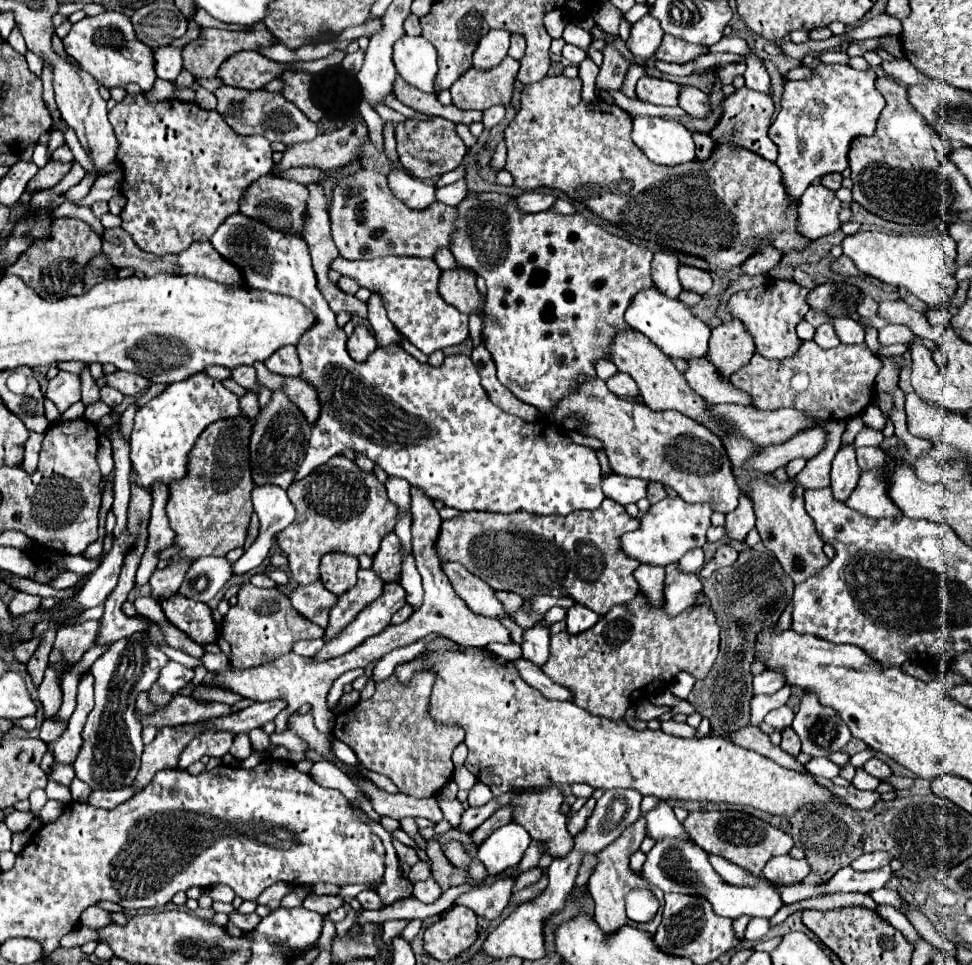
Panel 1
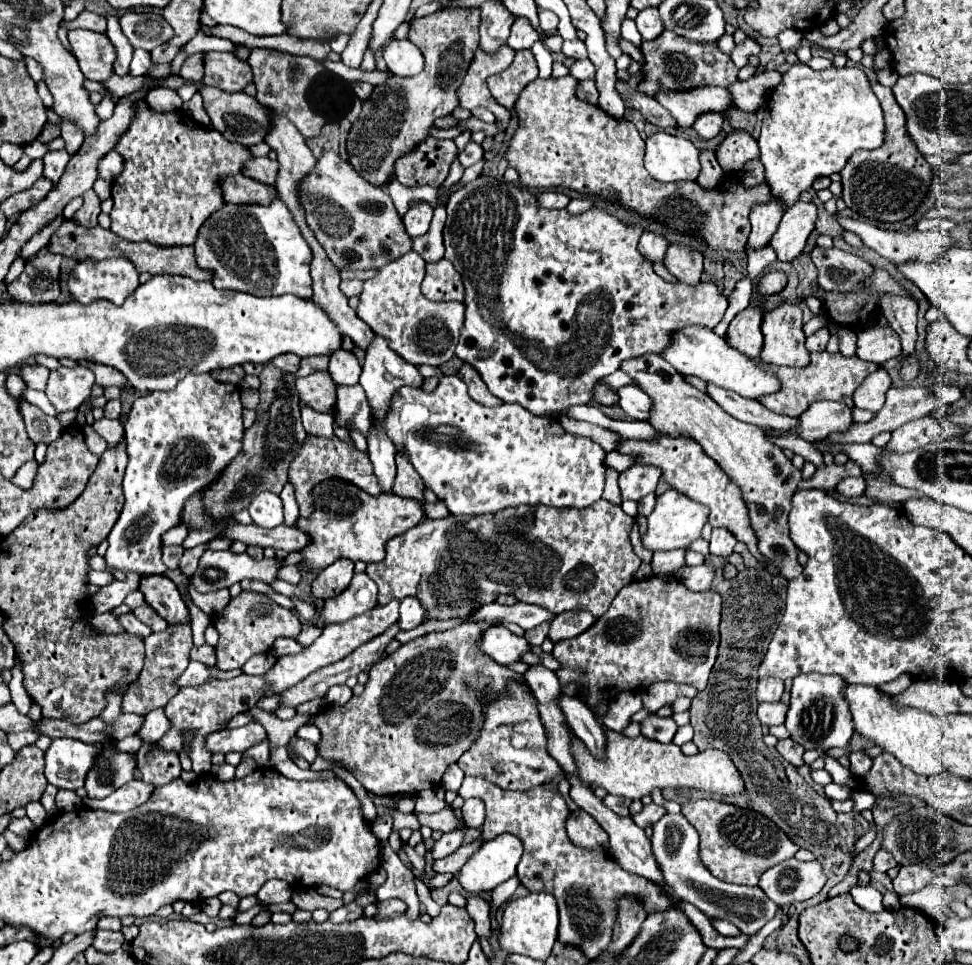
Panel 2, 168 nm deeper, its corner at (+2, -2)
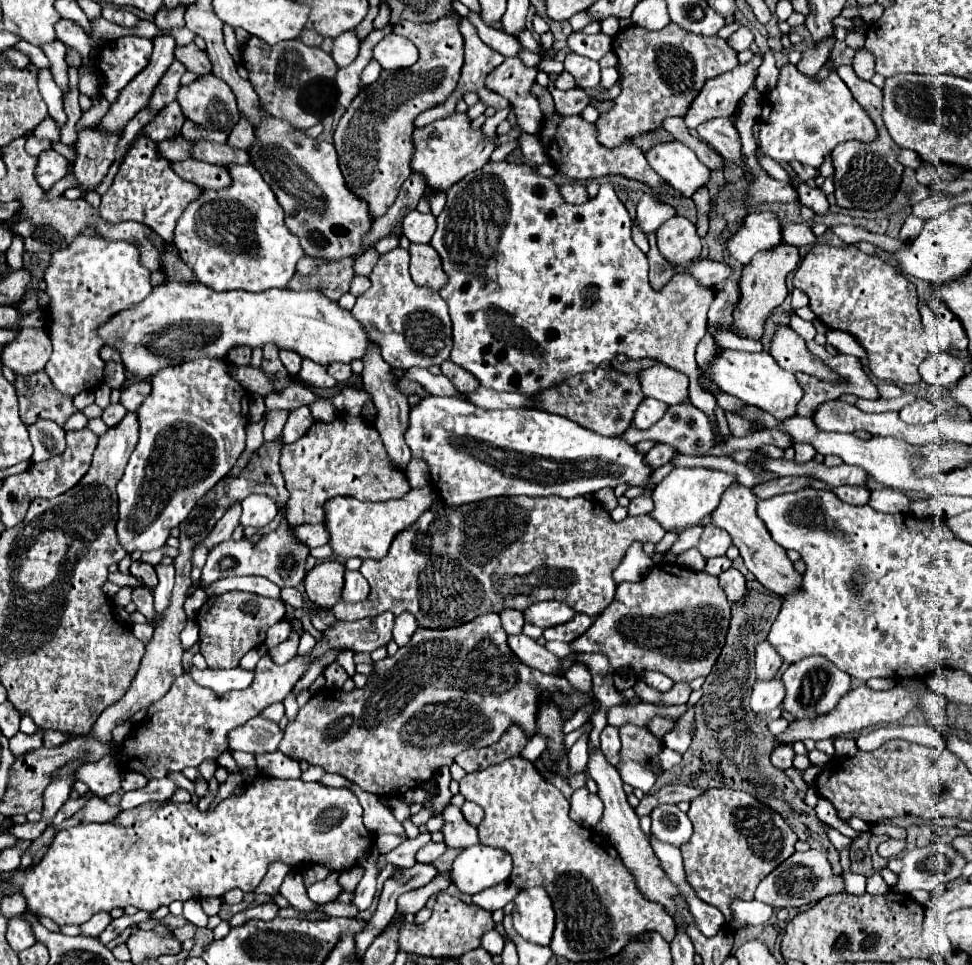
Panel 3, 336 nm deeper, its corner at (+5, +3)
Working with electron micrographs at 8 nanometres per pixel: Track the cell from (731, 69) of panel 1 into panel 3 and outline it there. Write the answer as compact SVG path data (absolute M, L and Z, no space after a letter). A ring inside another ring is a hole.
M670 23L660 31L646 31L636 25L620 29L614 37L614 53L618 55L618 67L622 69L622 91L616 97L614 107L596 121L598 141L604 147L616 147L624 137L636 137L658 129L668 115L684 117L688 105L708 79L738 65L736 51L730 49L724 39L718 35L694 35L676 23Z

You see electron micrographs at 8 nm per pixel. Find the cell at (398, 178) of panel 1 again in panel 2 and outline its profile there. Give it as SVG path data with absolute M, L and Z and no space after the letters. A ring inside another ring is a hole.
M421 202L421 204L411 206L409 212L407 212L405 218L403 218L403 224L405 224L407 234L409 234L411 238L427 234L429 224L431 224L431 216L433 216L433 208L431 208L429 204Z

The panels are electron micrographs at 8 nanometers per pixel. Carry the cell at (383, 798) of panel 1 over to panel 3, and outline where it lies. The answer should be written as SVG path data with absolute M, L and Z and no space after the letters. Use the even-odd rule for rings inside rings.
M448 805L442 813L442 833L444 833L444 841L448 847L470 847L478 843L478 829L472 827L470 823L466 823L466 819L462 817L460 809L454 805Z

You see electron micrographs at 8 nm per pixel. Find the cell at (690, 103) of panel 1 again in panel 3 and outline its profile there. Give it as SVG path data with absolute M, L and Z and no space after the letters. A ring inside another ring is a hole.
M710 119L698 125L698 135L702 141L706 141L710 147L714 147L724 159L730 159L734 163L744 163L742 151L740 151L740 135L730 119Z

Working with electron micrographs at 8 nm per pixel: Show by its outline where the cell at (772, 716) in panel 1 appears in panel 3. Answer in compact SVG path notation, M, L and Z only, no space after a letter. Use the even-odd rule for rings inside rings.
M770 679L770 681L756 681L752 689L752 699L750 707L758 715L766 715L776 711L782 701L784 701L784 685L780 679Z

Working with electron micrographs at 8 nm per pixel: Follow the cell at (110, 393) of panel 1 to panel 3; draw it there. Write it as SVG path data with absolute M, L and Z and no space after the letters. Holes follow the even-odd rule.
M114 403L114 405L108 405L108 407L104 409L104 413L102 413L102 419L104 419L104 423L106 423L108 427L112 427L112 425L120 423L124 415L126 415L126 409L124 409L124 405L122 405L122 403Z

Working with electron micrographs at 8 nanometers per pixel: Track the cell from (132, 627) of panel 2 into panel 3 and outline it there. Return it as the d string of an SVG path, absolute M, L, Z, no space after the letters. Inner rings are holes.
M136 623L136 625L132 625L132 633L134 633L142 643L150 643L152 631L154 631L154 627L152 627L150 623Z

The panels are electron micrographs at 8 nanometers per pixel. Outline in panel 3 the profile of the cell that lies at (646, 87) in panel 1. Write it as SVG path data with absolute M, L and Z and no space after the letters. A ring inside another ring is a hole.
M754 57L746 65L738 65L732 71L708 79L698 97L692 101L684 121L688 129L696 129L700 123L714 117L730 117L736 111L738 101L752 87L762 57Z

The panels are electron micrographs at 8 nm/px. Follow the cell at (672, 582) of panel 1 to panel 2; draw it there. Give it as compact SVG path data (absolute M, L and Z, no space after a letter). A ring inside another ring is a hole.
M701 564L701 566L683 566L677 574L675 574L689 590L693 592L701 592L701 590L709 590L711 582L715 578L715 568L711 564Z

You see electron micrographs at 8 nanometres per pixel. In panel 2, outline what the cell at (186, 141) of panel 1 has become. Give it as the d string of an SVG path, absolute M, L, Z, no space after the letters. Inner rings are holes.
M143 102L137 106L137 114L129 130L119 138L115 150L123 156L125 170L113 184L113 210L109 212L111 230L131 242L153 242L155 246L193 244L201 222L205 222L205 218L209 218L209 214L213 214L213 210L221 208L223 204L221 188L217 184L219 178L225 174L237 174L243 162L247 162L251 156L245 146L225 142L217 130L197 126L191 118L185 118L183 112L159 114Z

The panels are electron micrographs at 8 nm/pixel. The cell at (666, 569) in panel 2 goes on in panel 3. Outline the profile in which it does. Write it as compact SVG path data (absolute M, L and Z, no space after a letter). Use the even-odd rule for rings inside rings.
M699 525L682 530L680 539L670 547L670 551L678 555L678 553L682 553L682 551L686 551L686 549L690 549L690 547L696 547L702 532L703 527Z

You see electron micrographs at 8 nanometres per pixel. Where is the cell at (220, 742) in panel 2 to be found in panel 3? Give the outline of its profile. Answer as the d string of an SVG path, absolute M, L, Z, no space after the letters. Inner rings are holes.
M254 717L246 721L244 725L238 725L238 729L230 731L230 749L232 751L246 751L246 753L272 753L278 751L278 745L282 741L282 731L278 723L268 721L264 717Z

